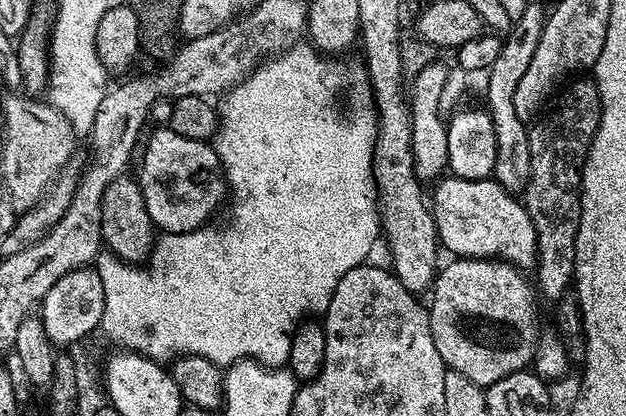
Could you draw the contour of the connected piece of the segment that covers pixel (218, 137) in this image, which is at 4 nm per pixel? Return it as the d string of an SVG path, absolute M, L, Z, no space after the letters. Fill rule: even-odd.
M299 43L291 47L291 49L285 49L277 57L269 58L262 62L253 73L250 74L246 80L242 81L236 88L231 89L229 93L225 94L221 98L222 105L220 104L220 120L218 122L218 132L212 138L212 144L214 150L218 152L218 158L222 163L222 171L226 175L226 184L228 186L228 197L230 205L230 218L226 221L226 229L210 229L211 227L203 227L200 229L194 229L190 233L168 233L163 232L161 236L155 240L154 248L150 250L150 256L148 258L148 264L145 267L139 267L134 263L127 263L121 261L119 257L114 256L109 251L99 252L96 258L96 268L100 277L103 279L104 285L104 313L103 319L100 324L101 332L106 332L106 337L110 341L115 341L115 346L121 347L123 350L131 353L139 353L142 357L151 357L153 361L159 363L169 362L171 359L187 353L188 355L200 355L204 359L208 359L212 363L216 363L220 367L229 367L235 365L238 361L251 360L257 361L259 365L265 365L267 367L282 367L290 360L290 348L292 347L292 339L294 338L294 331L298 328L300 322L303 319L309 318L311 315L325 314L328 303L332 299L332 291L336 291L336 283L340 283L340 279L344 279L344 275L348 275L348 271L359 268L363 264L361 262L369 255L374 249L374 240L379 240L380 237L380 218L378 215L378 188L374 182L374 144L376 143L376 135L378 134L378 111L374 108L374 94L367 84L368 77L365 72L359 71L354 77L354 82L350 85L350 75L342 65L337 65L337 60L327 59L319 50L315 49L313 44ZM350 85L350 101L346 107L346 114L342 114L338 110L338 93L342 93Z

